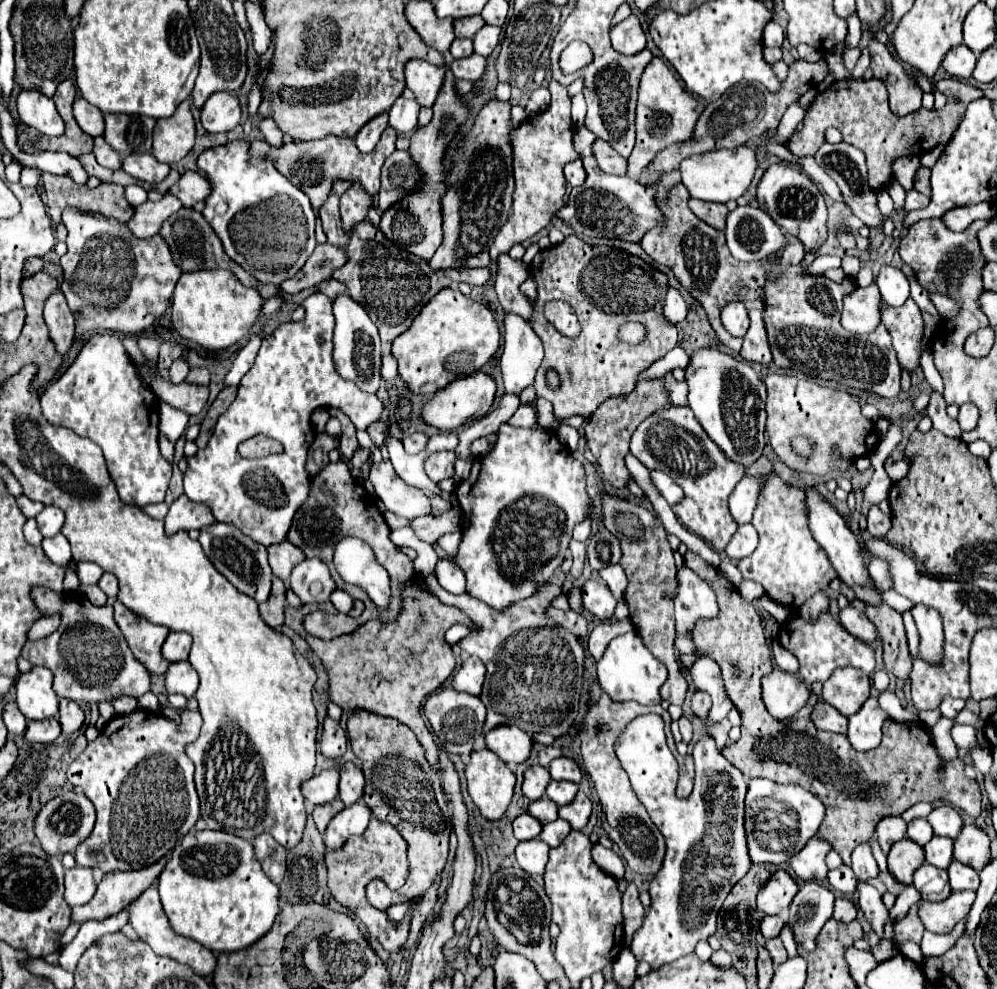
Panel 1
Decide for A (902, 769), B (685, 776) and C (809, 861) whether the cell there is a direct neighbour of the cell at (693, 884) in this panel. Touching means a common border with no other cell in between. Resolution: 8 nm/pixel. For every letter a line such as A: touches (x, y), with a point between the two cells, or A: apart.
A: touches (731, 764)
B: touches (678, 773)
C: apart

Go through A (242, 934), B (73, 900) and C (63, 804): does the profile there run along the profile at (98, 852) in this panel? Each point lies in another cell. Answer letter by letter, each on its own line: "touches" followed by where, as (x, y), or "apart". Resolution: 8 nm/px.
A: touches (180, 840)
B: touches (84, 866)
C: touches (95, 813)

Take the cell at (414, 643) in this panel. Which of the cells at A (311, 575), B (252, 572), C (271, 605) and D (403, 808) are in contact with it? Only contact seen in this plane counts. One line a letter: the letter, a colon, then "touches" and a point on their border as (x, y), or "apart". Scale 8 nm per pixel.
A: touches (316, 602)
B: apart
C: touches (284, 615)
D: touches (407, 727)

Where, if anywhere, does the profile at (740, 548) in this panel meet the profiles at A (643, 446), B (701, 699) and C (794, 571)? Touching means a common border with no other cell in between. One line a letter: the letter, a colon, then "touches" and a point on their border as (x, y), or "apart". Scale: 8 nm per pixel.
A: touches (730, 539)
B: apart
C: touches (757, 544)

